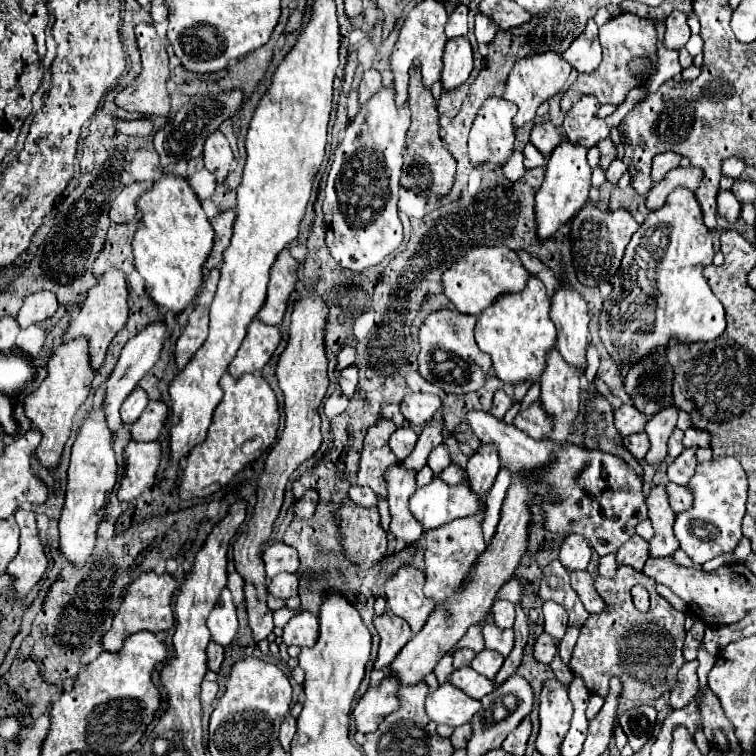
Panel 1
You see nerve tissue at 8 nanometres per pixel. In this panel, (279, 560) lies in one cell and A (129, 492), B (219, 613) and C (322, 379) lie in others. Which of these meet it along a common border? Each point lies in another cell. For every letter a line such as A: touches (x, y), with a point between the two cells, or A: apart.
A: apart
B: apart
C: touches (263, 560)

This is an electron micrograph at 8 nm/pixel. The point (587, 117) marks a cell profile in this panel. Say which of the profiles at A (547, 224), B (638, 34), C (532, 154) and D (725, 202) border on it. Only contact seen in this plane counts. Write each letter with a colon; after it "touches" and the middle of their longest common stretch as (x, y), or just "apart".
A: touches (576, 144)
B: touches (581, 98)
C: apart
D: apart

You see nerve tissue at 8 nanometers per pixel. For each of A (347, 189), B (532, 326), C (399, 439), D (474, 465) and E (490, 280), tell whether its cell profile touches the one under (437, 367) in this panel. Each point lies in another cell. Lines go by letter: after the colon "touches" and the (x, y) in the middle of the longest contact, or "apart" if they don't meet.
A: apart
B: touches (479, 346)
C: apart
D: apart
E: touches (465, 313)

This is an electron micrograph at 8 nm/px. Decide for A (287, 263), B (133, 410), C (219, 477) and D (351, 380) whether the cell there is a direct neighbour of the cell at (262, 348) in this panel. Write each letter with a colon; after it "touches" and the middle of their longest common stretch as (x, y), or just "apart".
A: touches (267, 323)
B: apart
C: touches (243, 374)
D: apart

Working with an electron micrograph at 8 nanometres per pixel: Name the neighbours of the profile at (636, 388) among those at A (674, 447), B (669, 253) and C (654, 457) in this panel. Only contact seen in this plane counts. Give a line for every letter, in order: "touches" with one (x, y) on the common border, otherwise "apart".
A: apart
B: touches (643, 356)
C: touches (662, 410)

